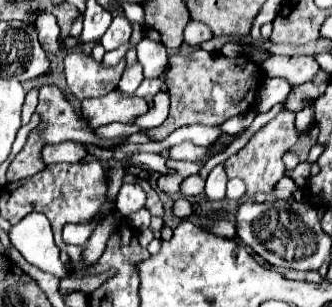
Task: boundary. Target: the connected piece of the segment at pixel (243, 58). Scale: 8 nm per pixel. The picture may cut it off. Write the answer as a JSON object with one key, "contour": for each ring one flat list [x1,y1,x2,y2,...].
{"contour":[[199,49,187,55,171,55,169,59,169,69,167,69,167,93,171,99,171,109,169,109,169,117,163,121,163,125,159,125,157,129,147,129,143,133,147,133,153,141,163,141,169,133,173,133,175,129,183,127,183,125,221,125,225,119,251,111,255,107,255,89,259,89,261,77,257,77,257,65,247,61,247,55,239,55,235,59,229,57,213,57,211,53]]}

